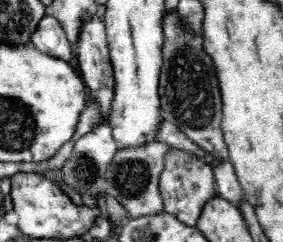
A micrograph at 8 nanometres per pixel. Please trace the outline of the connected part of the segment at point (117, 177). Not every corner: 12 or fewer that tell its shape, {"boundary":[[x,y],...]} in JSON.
{"boundary":[[168,142],[119,149],[106,193],[130,219],[164,210]]}

